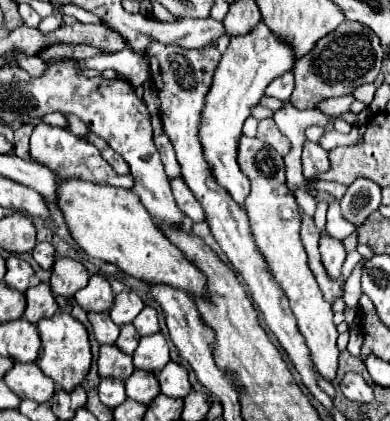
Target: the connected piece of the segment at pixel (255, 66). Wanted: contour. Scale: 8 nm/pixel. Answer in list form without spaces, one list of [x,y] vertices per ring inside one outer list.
[[[260,21],[260,27],[256,27],[252,35],[240,35],[236,39],[230,39],[230,45],[222,53],[218,67],[214,71],[210,91],[204,97],[204,109],[200,119],[200,143],[204,149],[204,159],[216,183],[222,189],[226,189],[228,195],[240,207],[244,207],[244,201],[250,193],[250,181],[240,171],[240,165],[236,161],[242,125],[252,115],[252,109],[264,97],[268,83],[272,83],[276,77],[290,69],[292,53],[284,47],[284,43],[280,43],[280,39],[268,33],[268,27],[264,27],[264,21]]]

